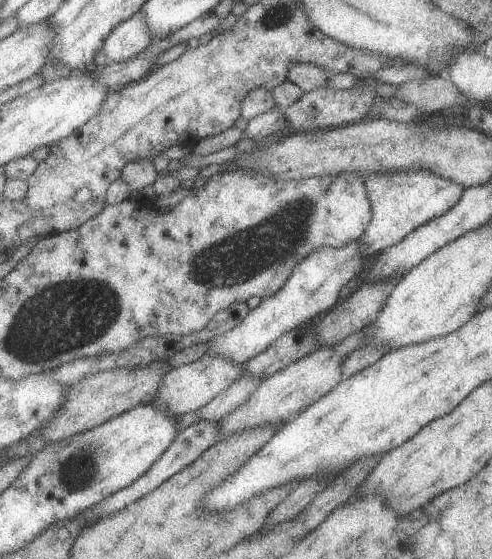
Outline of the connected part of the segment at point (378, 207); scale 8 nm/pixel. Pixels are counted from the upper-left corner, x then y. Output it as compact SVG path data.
M429 171L379 173L369 175L364 182L369 204L372 206L372 219L369 227L356 242L357 250L366 258L372 258L382 250L402 241L406 234L428 220L440 217L456 204L464 190L451 180L439 178Z

